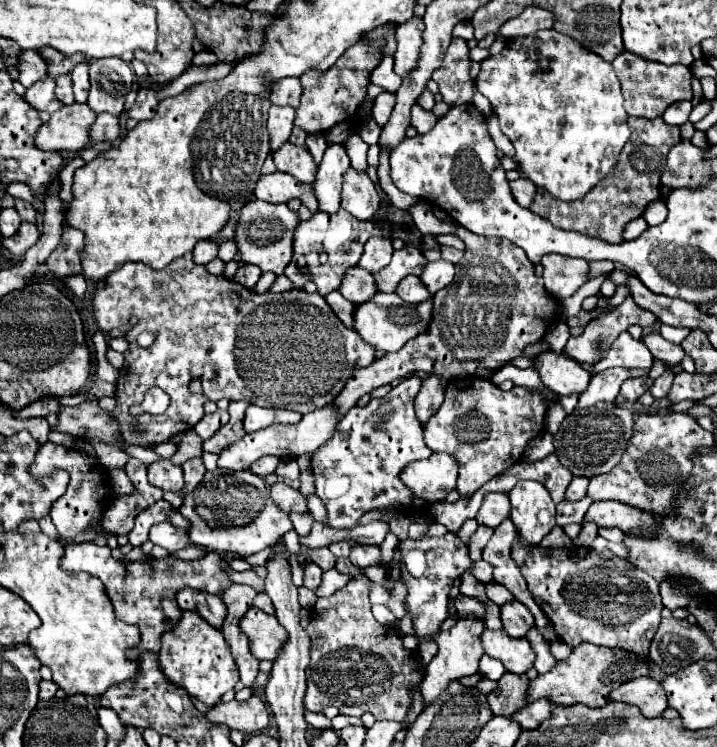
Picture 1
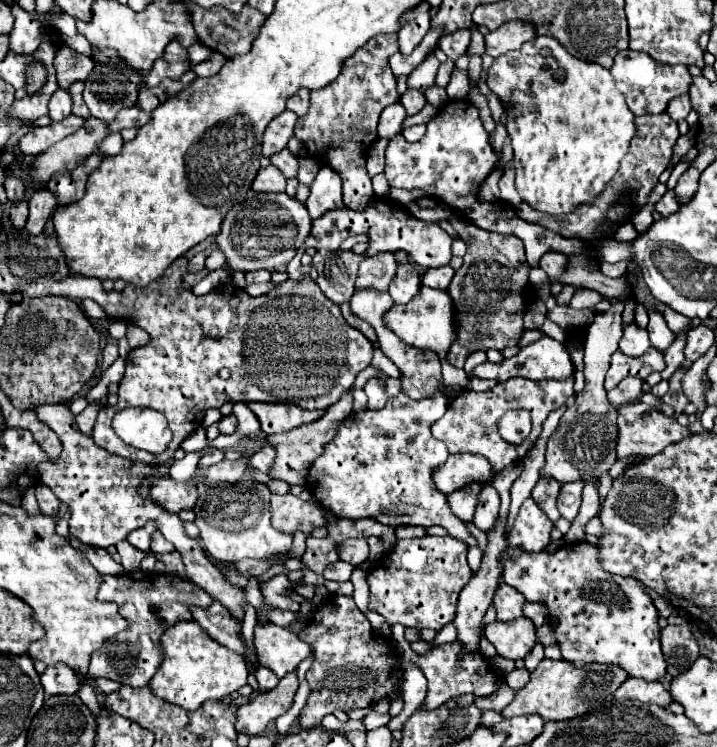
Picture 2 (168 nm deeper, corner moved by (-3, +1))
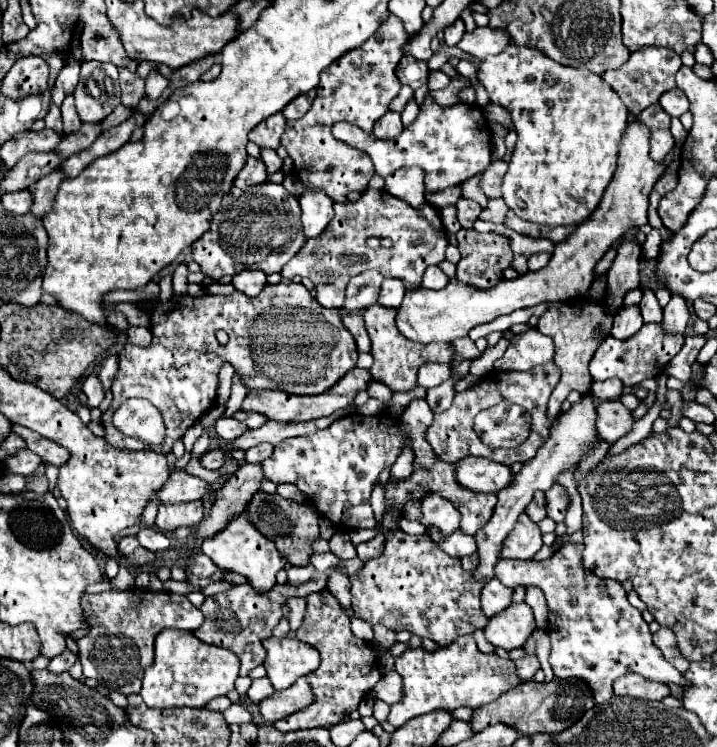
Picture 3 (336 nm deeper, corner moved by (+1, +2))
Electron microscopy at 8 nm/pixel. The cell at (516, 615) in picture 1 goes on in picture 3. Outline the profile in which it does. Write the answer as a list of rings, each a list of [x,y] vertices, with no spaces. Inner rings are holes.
[[[496,577],[490,579],[484,589],[482,589],[482,597],[480,597],[480,603],[482,603],[482,611],[492,617],[496,613],[500,613],[502,609],[506,609],[510,603],[512,603],[512,589],[502,585]]]

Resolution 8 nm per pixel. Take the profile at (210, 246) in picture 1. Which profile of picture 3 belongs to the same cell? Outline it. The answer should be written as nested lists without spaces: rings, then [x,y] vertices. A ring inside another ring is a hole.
[[[178,265],[176,271],[172,273],[172,287],[174,287],[174,295],[186,295],[186,277],[188,277],[188,269],[186,265]]]

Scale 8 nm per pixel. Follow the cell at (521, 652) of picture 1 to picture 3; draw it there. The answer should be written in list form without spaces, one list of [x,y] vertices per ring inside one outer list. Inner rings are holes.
[[[512,603],[504,611],[490,617],[488,625],[484,627],[484,635],[492,645],[510,651],[524,647],[534,629],[536,621],[532,609],[526,603]]]

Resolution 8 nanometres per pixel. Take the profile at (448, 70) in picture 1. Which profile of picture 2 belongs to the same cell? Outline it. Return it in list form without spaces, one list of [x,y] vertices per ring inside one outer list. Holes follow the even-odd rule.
[[[456,30],[454,34],[448,34],[440,40],[440,50],[444,50],[448,60],[456,62],[462,54],[466,54],[468,44],[470,44],[470,30]]]

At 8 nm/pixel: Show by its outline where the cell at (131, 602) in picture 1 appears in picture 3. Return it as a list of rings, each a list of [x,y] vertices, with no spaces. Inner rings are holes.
[[[130,589],[124,593],[104,591],[84,595],[80,605],[90,623],[90,633],[76,641],[84,677],[94,677],[102,687],[122,695],[140,693],[144,669],[154,661],[154,637],[162,629],[196,631],[204,621],[200,609],[196,609],[186,595],[166,591],[156,595],[140,589]]]

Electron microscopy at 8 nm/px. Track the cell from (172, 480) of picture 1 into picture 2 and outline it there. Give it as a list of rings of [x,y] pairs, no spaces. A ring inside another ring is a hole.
[[[168,474],[156,478],[150,492],[152,492],[152,498],[172,514],[180,512],[182,508],[192,508],[198,500],[196,486],[188,482],[176,482]]]

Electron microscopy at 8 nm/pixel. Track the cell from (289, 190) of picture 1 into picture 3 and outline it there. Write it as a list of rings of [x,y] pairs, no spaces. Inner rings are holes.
[[[246,157],[246,163],[242,167],[242,171],[236,175],[236,181],[234,185],[240,187],[240,189],[246,189],[246,187],[252,187],[252,185],[260,185],[266,181],[266,169],[264,169],[264,163],[260,159],[254,159],[254,157]]]

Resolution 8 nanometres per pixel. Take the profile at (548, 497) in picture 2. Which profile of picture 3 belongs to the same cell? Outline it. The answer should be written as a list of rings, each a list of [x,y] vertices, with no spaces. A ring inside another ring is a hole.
[[[536,491],[534,493],[534,499],[528,503],[528,507],[526,507],[526,515],[534,521],[534,523],[538,523],[538,521],[542,521],[544,517],[546,517],[546,513],[544,513],[544,493],[540,493],[540,491]]]

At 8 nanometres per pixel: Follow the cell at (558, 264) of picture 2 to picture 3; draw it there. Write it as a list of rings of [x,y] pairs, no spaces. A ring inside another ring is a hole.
[[[534,253],[530,259],[528,259],[528,269],[530,271],[538,271],[542,269],[544,265],[548,265],[550,261],[550,253]]]

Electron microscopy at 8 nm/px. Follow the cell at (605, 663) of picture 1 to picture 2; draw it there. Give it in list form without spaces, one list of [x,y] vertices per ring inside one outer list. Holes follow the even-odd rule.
[[[544,658],[538,668],[530,674],[530,680],[524,688],[516,692],[512,704],[508,704],[502,714],[504,718],[522,716],[522,714],[540,714],[544,720],[568,720],[580,714],[586,714],[594,706],[606,704],[614,698],[614,690],[628,678],[628,672],[614,664],[584,664],[574,666],[566,660],[548,660]]]

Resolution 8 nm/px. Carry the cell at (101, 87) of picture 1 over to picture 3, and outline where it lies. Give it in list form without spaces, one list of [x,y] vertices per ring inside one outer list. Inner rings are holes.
[[[82,63],[80,81],[74,91],[74,105],[84,123],[96,123],[108,117],[120,105],[118,69],[112,63]]]

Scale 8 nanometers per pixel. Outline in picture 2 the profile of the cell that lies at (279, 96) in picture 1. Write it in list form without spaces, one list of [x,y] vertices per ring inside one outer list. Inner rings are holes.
[[[300,88],[294,96],[288,98],[286,108],[296,112],[298,116],[304,116],[308,112],[308,104],[310,104],[310,90],[308,88]]]

